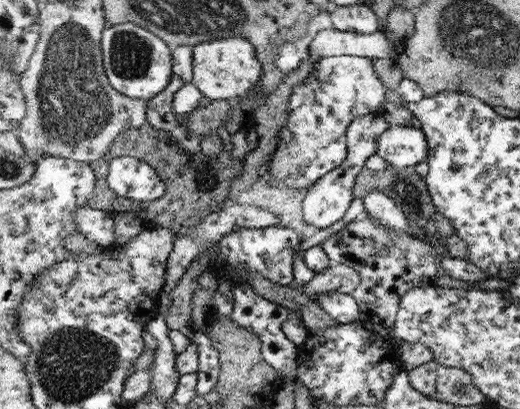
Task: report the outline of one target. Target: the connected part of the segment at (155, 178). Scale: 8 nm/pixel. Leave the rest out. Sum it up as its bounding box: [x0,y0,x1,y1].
[108,155,167,201]

